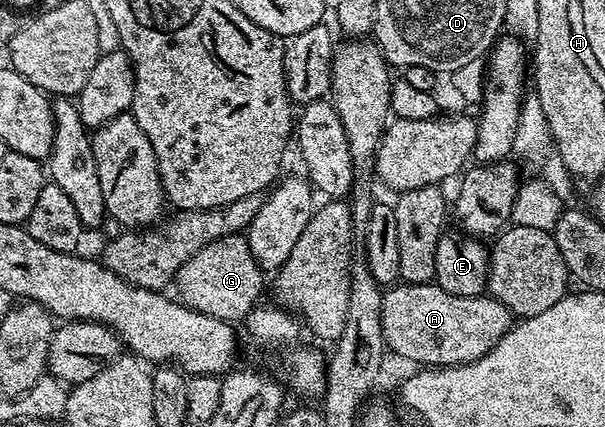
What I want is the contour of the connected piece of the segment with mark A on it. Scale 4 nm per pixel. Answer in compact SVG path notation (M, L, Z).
M398 282L386 287L382 295L382 336L390 353L402 356L417 364L413 366L452 366L454 364L473 364L483 354L487 354L513 327L515 317L503 302L494 296L460 296L443 290L436 282L428 284L406 284Z

